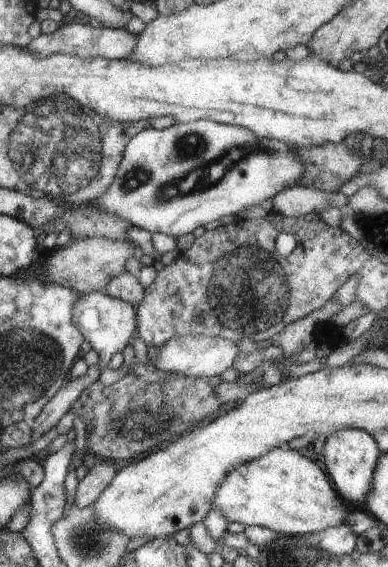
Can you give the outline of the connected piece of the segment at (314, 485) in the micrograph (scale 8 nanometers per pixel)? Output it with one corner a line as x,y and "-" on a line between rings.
285,446
270,449
268,453
264,453
258,459
236,465
216,487
211,507
218,509
228,524
236,521
243,526
260,526
272,529
276,533
290,533
290,535
296,535
296,533
302,535
302,533
330,529
336,523
344,524
344,519
348,517
342,503
334,495
334,489
332,489
328,477
324,475
324,471
320,471
320,467
316,463
308,461
306,457
302,457
296,451
286,449

